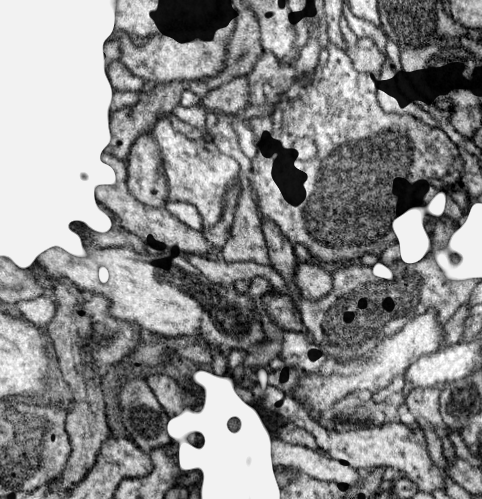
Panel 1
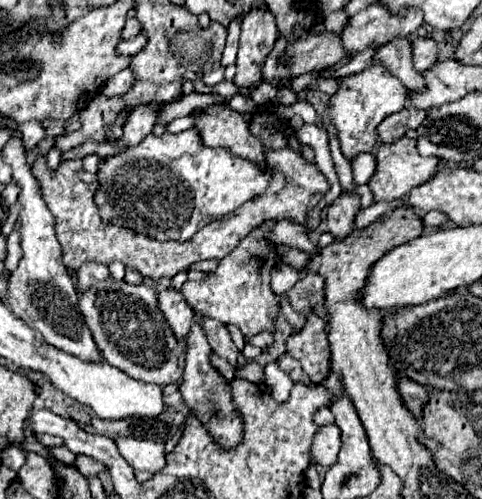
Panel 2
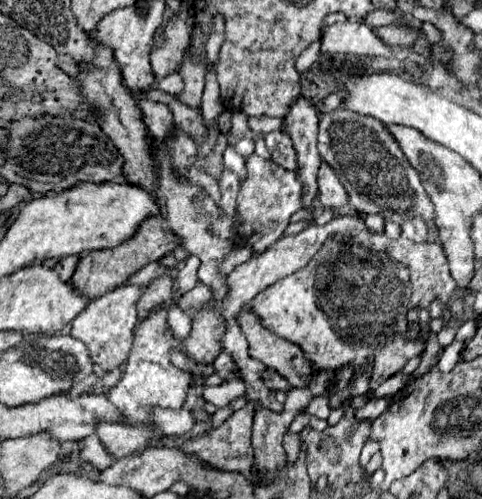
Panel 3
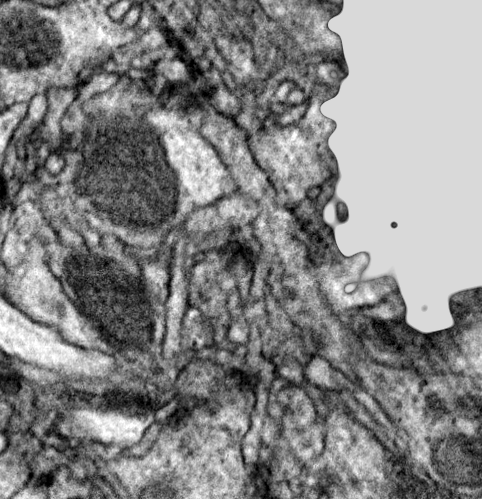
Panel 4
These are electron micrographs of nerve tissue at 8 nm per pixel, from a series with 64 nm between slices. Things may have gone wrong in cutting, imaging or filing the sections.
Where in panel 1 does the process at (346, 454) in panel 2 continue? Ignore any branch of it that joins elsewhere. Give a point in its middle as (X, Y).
(121, 458)

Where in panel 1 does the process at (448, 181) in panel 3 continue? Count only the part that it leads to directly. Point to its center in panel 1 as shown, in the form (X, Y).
(422, 334)

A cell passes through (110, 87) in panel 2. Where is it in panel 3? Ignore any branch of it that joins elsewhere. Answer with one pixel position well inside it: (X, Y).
(373, 409)

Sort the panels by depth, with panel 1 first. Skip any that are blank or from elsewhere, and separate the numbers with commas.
1, 4, 3, 2

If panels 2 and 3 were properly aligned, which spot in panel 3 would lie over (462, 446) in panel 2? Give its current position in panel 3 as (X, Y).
(22, 65)

